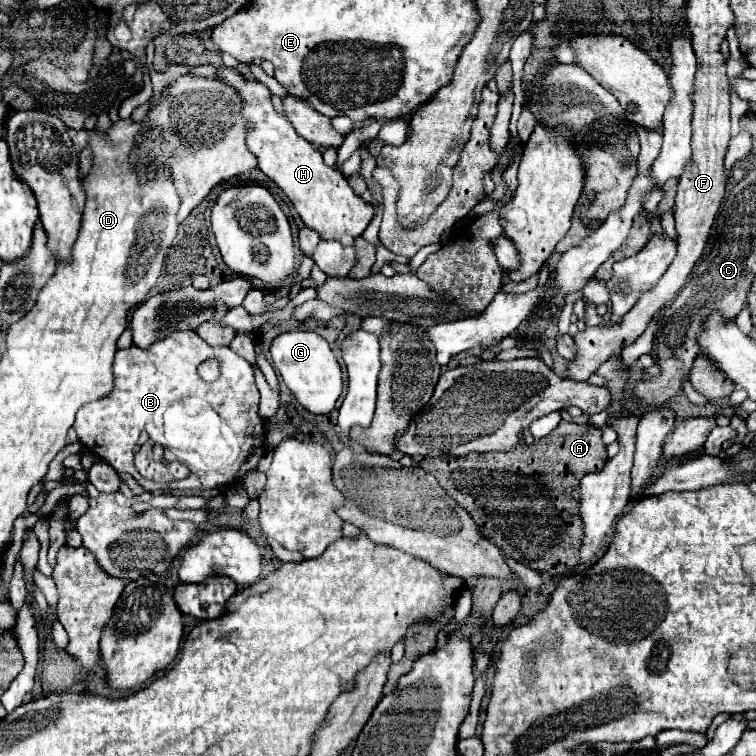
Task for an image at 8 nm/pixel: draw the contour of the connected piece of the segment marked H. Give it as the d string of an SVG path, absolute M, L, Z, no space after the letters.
M231 68L217 72L219 80L233 86L245 102L243 118L255 128L247 132L247 146L259 160L259 170L267 174L293 202L307 228L315 230L323 240L337 240L343 246L353 246L353 240L363 234L375 216L375 206L365 204L347 184L343 174L325 166L319 148L301 138L291 122L279 116L271 104L271 92L261 82L247 82Z

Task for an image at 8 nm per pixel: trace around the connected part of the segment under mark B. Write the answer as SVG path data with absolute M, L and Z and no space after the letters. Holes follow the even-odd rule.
M175 330L175 332L171 332L167 338L163 338L163 340L159 340L159 342L153 342L147 350L137 348L137 346L131 346L131 348L125 348L125 350L117 350L115 364L113 364L113 372L115 372L115 388L113 388L113 392L111 392L109 396L101 398L101 400L97 400L97 402L91 402L91 404L83 406L83 408L77 412L77 420L75 420L73 428L75 428L75 432L77 432L79 440L81 440L81 444L83 444L85 448L89 448L93 454L97 454L101 460L109 462L117 472L125 472L125 474L135 476L137 482L139 482L145 490L153 492L153 490L157 490L157 488L161 488L161 490L207 490L207 488L217 488L217 486L229 486L231 482L243 480L249 472L253 472L253 470L257 468L261 456L265 454L265 432L267 432L265 420L259 416L259 390L257 390L257 386L255 386L255 378L253 378L253 368L251 368L251 364L249 364L247 360L243 360L239 354L235 354L231 348L213 348L213 346L207 346L207 342L203 342L203 338L199 338L199 334L193 332L193 330L185 330L185 332ZM205 360L217 360L217 362L219 362L219 378L217 378L217 382L203 382L203 378L199 376L197 366L203 364ZM141 432L147 432L151 440L161 442L163 448L165 448L165 452L167 452L167 458L179 460L181 464L185 464L185 466L189 468L191 474L189 474L185 480L175 480L175 482L167 482L167 484L149 482L149 480L141 478L141 474L139 474L137 468L133 466L133 442L139 440Z

